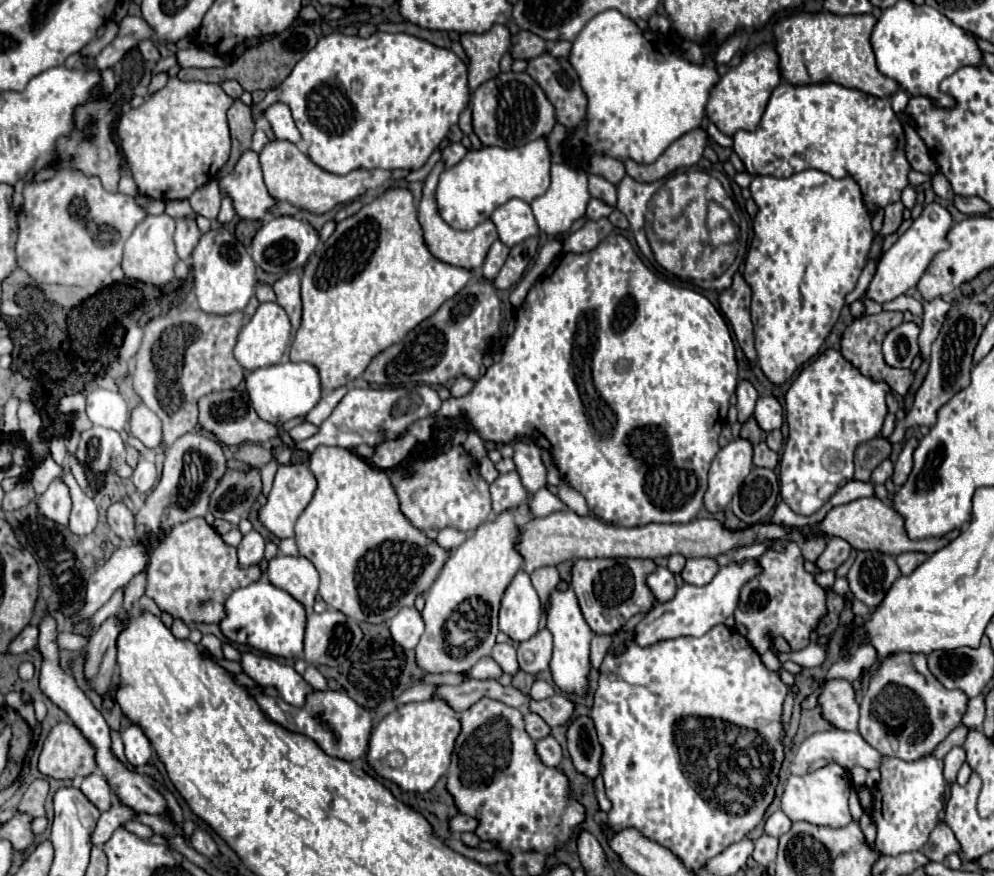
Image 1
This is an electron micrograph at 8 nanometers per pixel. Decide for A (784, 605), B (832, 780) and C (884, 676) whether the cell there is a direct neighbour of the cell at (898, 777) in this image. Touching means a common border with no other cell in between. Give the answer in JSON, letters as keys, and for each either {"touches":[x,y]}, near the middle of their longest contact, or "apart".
{"A":"apart","B":"apart","C":{"touches":[906,760]}}

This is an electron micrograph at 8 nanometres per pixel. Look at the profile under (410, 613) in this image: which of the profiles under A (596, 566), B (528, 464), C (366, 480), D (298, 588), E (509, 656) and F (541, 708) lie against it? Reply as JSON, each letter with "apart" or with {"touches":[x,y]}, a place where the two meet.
{"A":"apart","B":"apart","C":{"touches":[400,610]},"D":"apart","E":"apart","F":"apart"}

